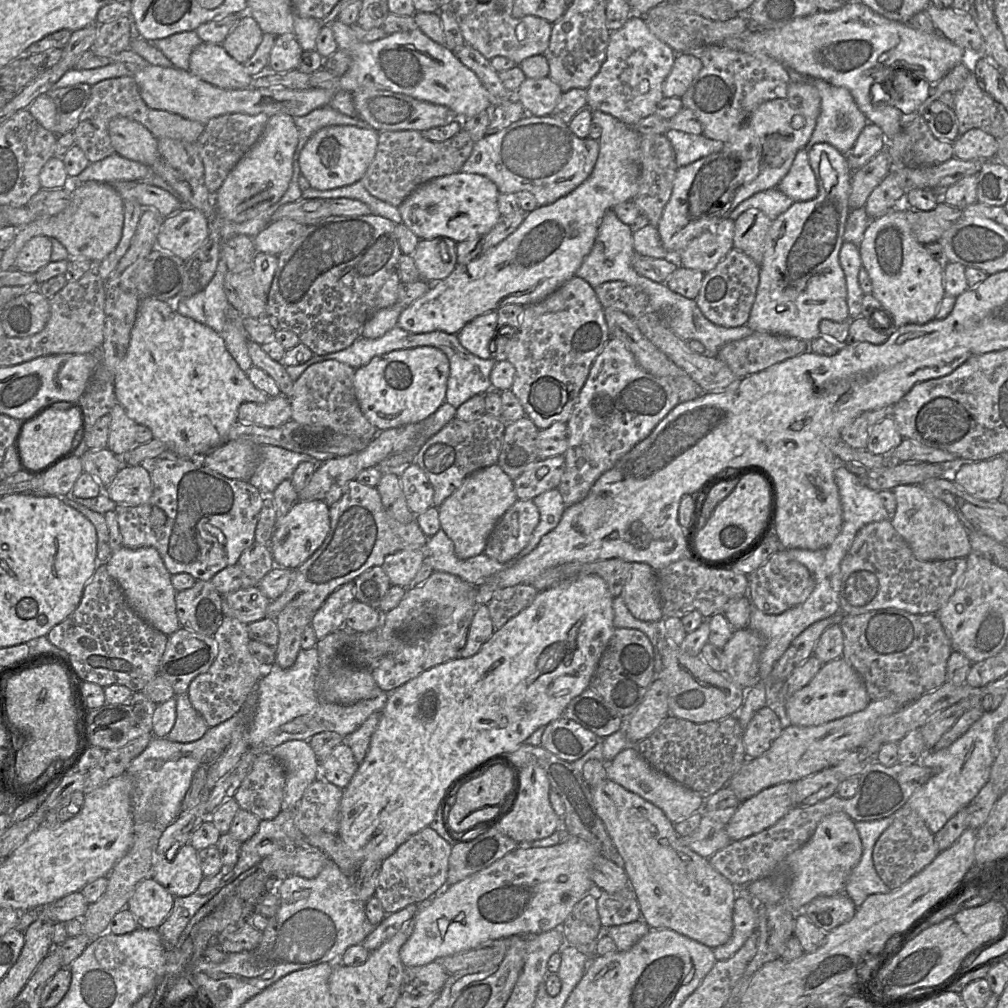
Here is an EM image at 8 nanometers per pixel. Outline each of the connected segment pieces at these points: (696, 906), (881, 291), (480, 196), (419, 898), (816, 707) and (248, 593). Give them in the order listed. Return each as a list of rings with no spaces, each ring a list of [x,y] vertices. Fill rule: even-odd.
[[[608,778],[591,787],[591,794],[597,814],[622,858],[622,867],[641,910],[641,919],[648,927],[673,930],[712,949],[725,944],[732,935],[732,915],[739,889],[718,873],[709,859],[684,846],[674,823],[651,802]]]
[[[904,203],[874,218],[859,245],[862,267],[872,283],[871,294],[881,303],[893,327],[926,324],[935,318],[946,295],[944,265],[933,258],[919,243],[905,218]]]
[[[457,172],[434,178],[416,188],[399,206],[403,223],[419,239],[448,237],[456,243],[485,236],[498,222],[500,192],[484,175]]]
[[[428,826],[411,836],[386,858],[382,862],[374,894],[386,915],[420,903],[437,891],[447,880],[451,851],[452,845]]]
[[[839,657],[823,664],[811,681],[785,702],[784,709],[789,724],[809,727],[861,711],[870,701],[862,678],[843,657]]]
[[[256,587],[240,588],[222,594],[222,613],[244,624],[267,617],[270,600]]]

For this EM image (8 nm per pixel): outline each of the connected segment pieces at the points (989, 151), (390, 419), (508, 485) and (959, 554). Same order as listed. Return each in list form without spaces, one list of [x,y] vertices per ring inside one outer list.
[[[979,128],[968,130],[953,142],[954,157],[962,160],[991,161],[997,149],[997,138]]]
[[[432,346],[394,350],[355,370],[354,388],[360,409],[378,431],[422,422],[445,402],[449,360]]]
[[[498,463],[468,475],[462,485],[438,507],[441,529],[452,540],[456,556],[465,560],[483,554],[496,523],[517,500],[513,480]]]
[[[901,485],[893,493],[896,511],[891,516],[891,524],[918,560],[966,558],[972,552],[967,529],[947,504],[933,497],[921,485]]]

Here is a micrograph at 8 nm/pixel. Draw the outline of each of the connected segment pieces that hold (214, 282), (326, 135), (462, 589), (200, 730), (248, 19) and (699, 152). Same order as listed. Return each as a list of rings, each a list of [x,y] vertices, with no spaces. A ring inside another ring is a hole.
[[[220,252],[215,275],[200,292],[190,297],[173,300],[174,309],[183,316],[192,318],[221,334],[226,322],[227,300],[224,281],[229,268]]]
[[[328,126],[316,132],[303,147],[299,156],[301,173],[312,188],[325,191],[360,181],[373,161],[379,132],[355,126]]]
[[[433,571],[421,584],[408,587],[401,602],[382,614],[384,638],[392,643],[392,637],[397,636],[400,646],[372,664],[372,676],[379,688],[391,692],[434,666],[461,657],[479,604],[476,586],[445,572]]]
[[[187,692],[175,697],[176,721],[166,738],[181,743],[200,739],[209,728],[207,723],[190,703]]]
[[[242,14],[221,45],[232,58],[244,64],[255,53],[263,35],[256,20],[251,15]]]
[[[669,129],[665,135],[673,146],[678,167],[718,152],[724,145],[724,142],[707,138],[702,134],[690,134],[675,129]]]

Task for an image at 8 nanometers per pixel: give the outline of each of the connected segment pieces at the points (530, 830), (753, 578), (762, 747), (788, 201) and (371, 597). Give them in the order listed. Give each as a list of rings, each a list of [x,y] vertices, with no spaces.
[[[538,764],[519,766],[519,788],[517,798],[512,807],[502,806],[504,811],[498,818],[498,828],[514,839],[519,845],[552,835],[562,826],[562,819],[555,813],[550,803],[551,786],[545,770]]]
[[[786,549],[773,553],[757,570],[748,575],[750,601],[761,612],[778,615],[804,603],[815,587],[815,581],[807,567],[791,559]]]
[[[765,706],[752,717],[743,730],[742,740],[747,758],[757,758],[766,752],[783,730],[777,714]]]
[[[777,187],[757,192],[741,202],[729,215],[729,218],[736,219],[747,209],[757,208],[764,212],[772,221],[787,211],[794,200],[785,195]]]
[[[374,566],[363,572],[354,580],[354,585],[355,599],[376,609],[391,587],[382,566]]]

